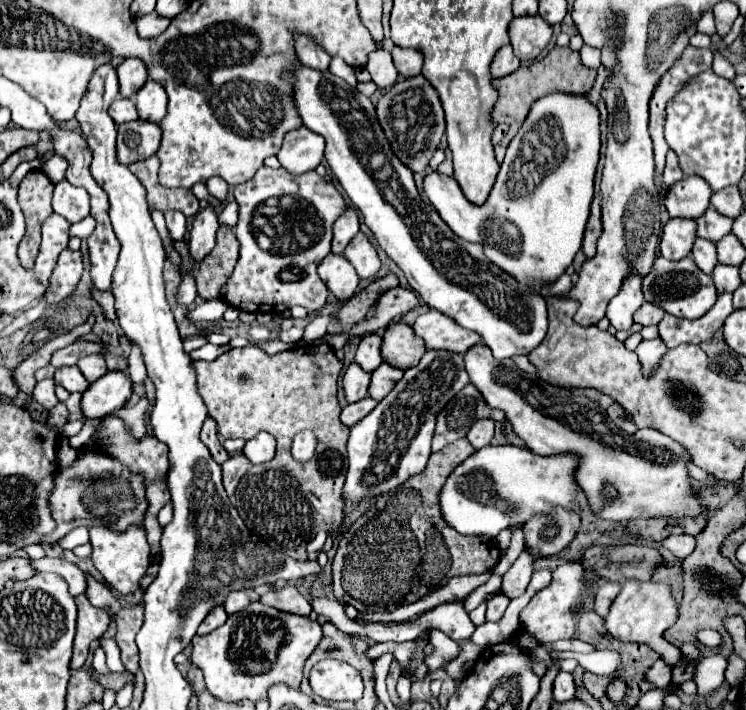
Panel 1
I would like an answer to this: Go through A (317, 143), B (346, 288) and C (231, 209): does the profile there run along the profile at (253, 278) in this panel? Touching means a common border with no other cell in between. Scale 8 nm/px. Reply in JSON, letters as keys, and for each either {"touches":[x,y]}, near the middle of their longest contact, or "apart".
{"A":{"touches":[294,174]},"B":{"touches":[320,276]},"C":{"touches":[238,212]}}

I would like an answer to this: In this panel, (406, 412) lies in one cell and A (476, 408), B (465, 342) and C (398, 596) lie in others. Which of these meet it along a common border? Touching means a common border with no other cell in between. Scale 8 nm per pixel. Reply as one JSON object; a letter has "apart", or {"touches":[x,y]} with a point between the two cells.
{"A":{"touches":[438,415]},"B":{"touches":[446,350]},"C":{"touches":[402,482]}}

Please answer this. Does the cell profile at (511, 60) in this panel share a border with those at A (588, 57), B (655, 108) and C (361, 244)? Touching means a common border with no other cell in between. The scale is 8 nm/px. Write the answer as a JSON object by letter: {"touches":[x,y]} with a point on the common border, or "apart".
{"A":"apart","B":"apart","C":"apart"}

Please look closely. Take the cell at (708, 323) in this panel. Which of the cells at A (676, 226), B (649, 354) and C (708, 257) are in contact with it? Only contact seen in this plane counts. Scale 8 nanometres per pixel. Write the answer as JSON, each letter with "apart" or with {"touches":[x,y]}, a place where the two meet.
{"A":"apart","B":{"touches":[663,342]},"C":"apart"}

